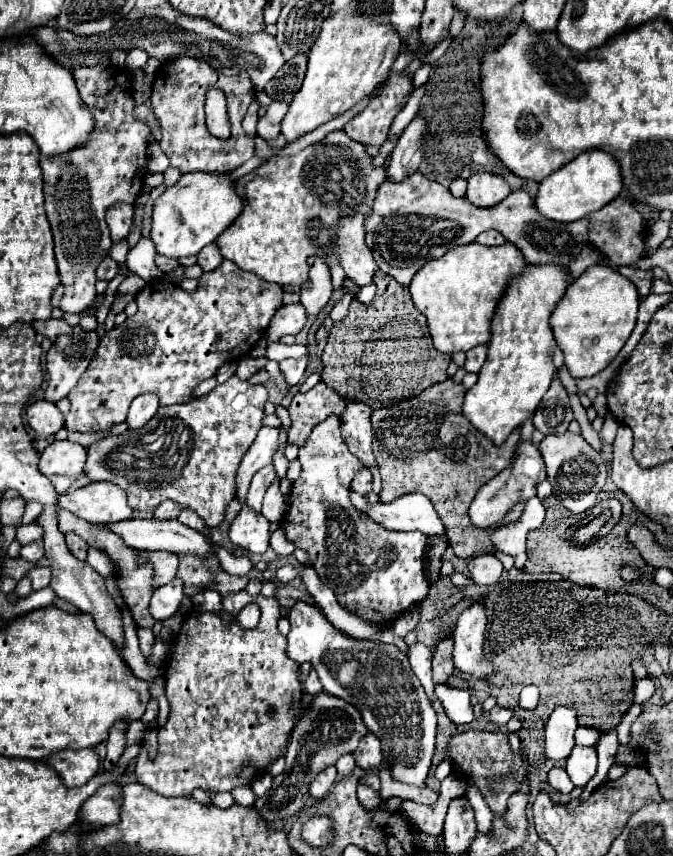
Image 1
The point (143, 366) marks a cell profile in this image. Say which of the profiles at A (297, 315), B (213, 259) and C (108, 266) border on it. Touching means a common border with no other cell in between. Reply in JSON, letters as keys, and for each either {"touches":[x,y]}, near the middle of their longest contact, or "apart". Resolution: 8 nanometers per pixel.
{"A":{"touches":[270,322]},"B":{"touches":[215,267]},"C":"apart"}

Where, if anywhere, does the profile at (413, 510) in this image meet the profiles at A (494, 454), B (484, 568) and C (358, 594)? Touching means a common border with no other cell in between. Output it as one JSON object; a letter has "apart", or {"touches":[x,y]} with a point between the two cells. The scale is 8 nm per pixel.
{"A":{"touches":[428,499]},"B":"apart","C":{"touches":[380,523]}}

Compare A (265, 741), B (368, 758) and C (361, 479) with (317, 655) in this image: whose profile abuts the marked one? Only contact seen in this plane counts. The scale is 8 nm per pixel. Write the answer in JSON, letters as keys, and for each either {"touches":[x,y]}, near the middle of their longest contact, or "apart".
{"A":{"touches":[288,654]},"B":{"touches":[379,744]},"C":"apart"}

